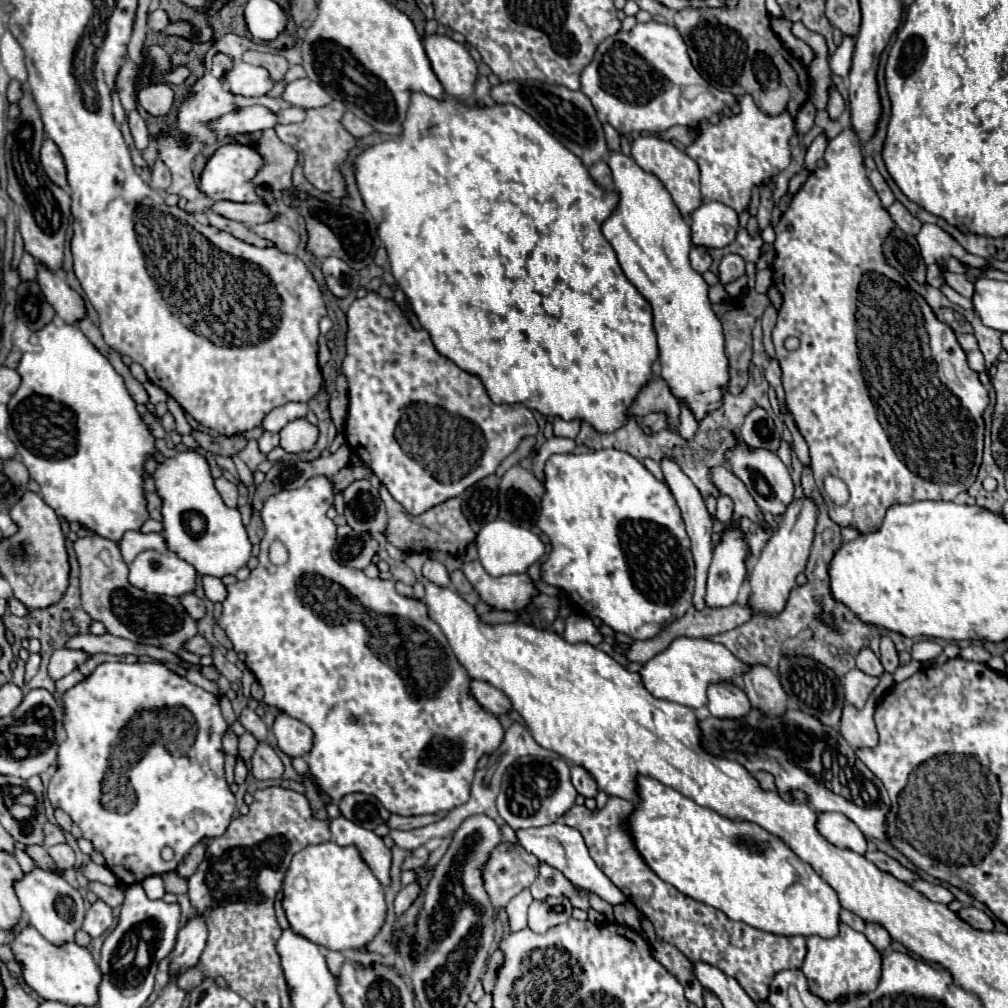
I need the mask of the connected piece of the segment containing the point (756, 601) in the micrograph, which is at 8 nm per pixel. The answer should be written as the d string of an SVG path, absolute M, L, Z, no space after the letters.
M809 498L795 500L787 508L787 512L779 518L779 530L773 532L763 554L759 556L757 564L749 574L749 584L751 584L749 606L753 608L753 612L763 612L767 616L775 616L783 612L783 606L787 604L787 598L795 586L795 576L805 570L809 548L815 536L815 526L817 526L817 506Z

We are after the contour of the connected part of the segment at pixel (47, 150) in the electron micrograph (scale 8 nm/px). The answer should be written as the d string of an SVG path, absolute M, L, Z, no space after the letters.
M45 140L41 148L41 164L51 182L55 182L61 188L67 188L67 172L63 166L63 156L59 154L59 148L53 140Z

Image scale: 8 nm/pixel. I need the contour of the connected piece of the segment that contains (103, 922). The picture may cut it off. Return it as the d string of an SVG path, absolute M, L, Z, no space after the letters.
M97 900L97 902L93 902L93 906L87 910L87 916L85 916L85 922L83 922L83 930L85 930L91 938L97 938L97 936L101 936L111 924L113 924L113 912L111 912L111 908L109 908L103 900Z

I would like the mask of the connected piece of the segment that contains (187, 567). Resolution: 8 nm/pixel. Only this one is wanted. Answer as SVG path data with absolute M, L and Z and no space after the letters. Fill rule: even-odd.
M125 532L119 542L123 560L129 568L129 582L149 594L165 594L165 596L183 596L195 590L197 572L191 564L183 562L175 552L167 550L167 542L163 534L143 534L143 532ZM137 558L137 562L133 562Z

